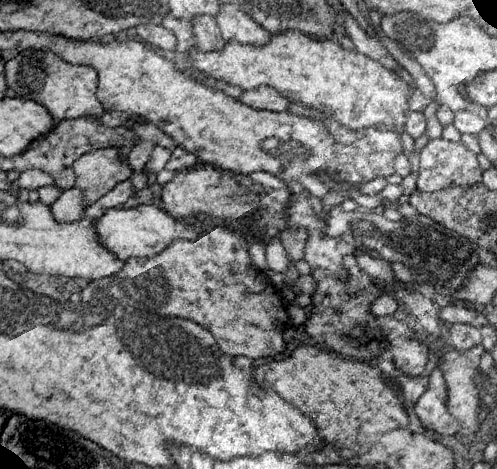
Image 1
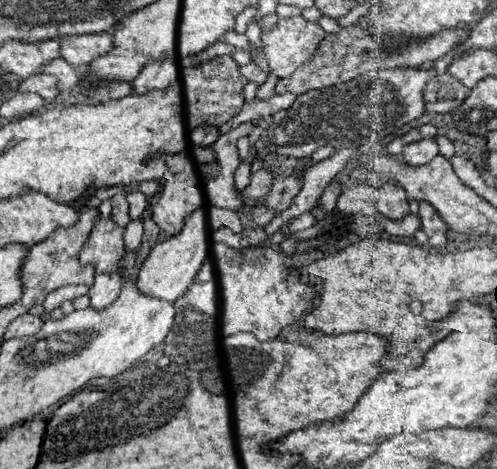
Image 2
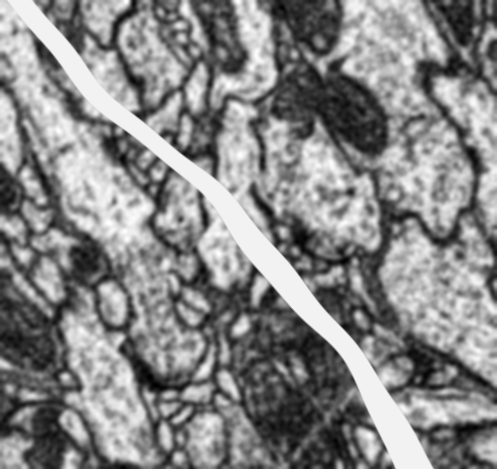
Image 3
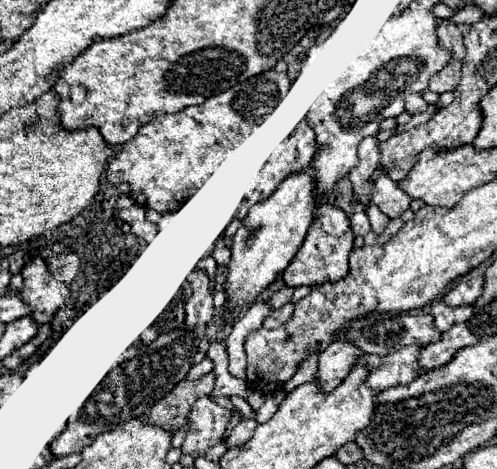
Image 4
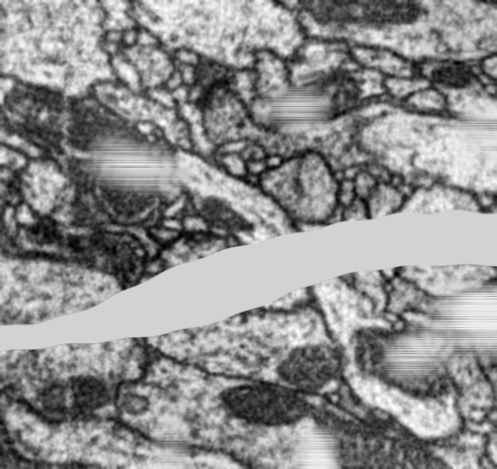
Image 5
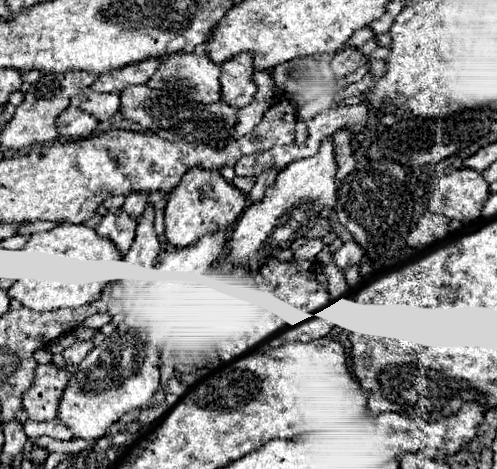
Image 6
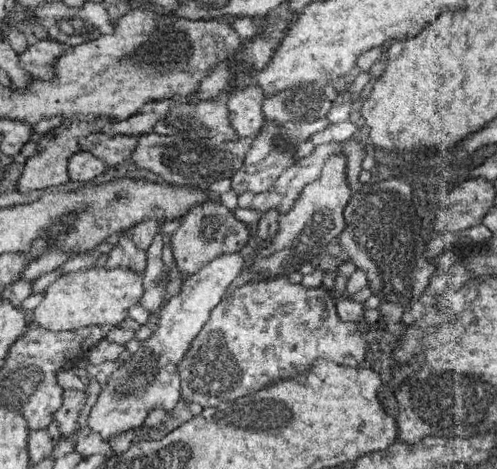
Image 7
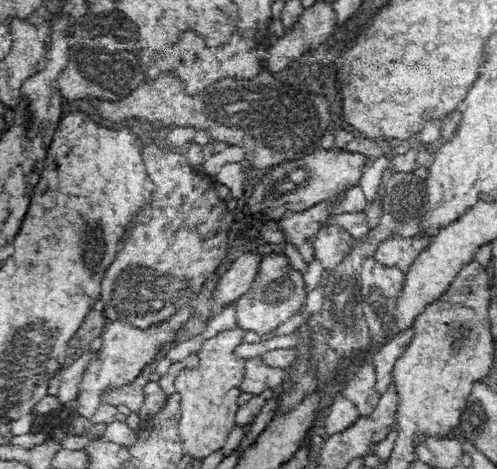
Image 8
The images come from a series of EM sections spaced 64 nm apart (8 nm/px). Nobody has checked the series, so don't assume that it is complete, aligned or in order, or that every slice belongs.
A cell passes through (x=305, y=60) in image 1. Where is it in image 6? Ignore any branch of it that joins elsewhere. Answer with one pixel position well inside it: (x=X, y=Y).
(x=317, y=18)

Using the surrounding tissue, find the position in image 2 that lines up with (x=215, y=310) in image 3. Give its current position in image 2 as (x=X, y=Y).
(x=216, y=155)

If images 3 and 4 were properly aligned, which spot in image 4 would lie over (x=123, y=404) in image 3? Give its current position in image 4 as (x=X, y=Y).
(x=289, y=428)

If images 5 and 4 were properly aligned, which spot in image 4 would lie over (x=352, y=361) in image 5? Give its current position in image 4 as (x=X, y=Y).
(x=327, y=111)

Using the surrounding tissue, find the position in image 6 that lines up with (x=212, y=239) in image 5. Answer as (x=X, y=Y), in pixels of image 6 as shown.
(x=289, y=267)

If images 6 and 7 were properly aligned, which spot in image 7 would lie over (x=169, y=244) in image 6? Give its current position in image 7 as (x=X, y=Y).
(x=180, y=272)

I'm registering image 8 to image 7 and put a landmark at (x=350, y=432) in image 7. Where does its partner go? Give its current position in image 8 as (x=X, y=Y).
(x=76, y=152)

